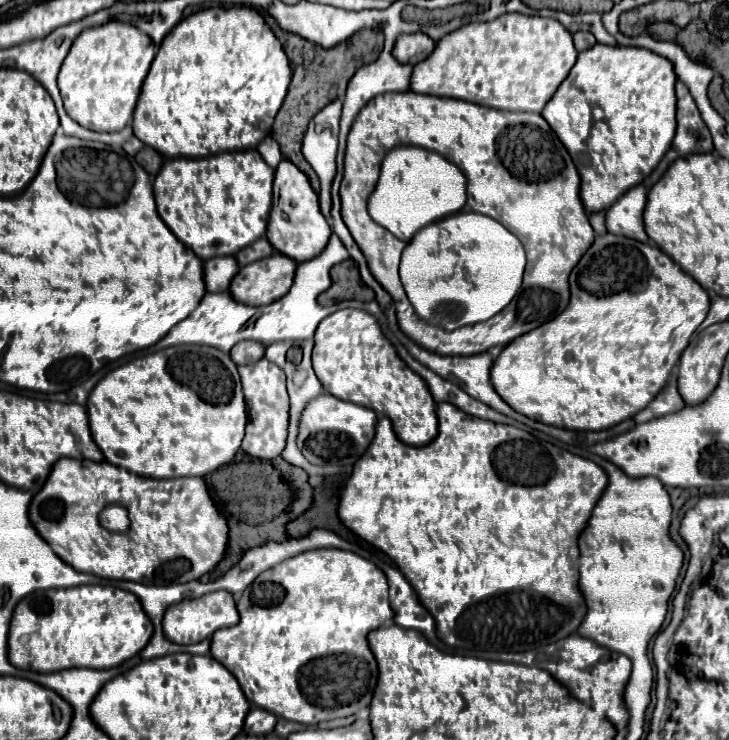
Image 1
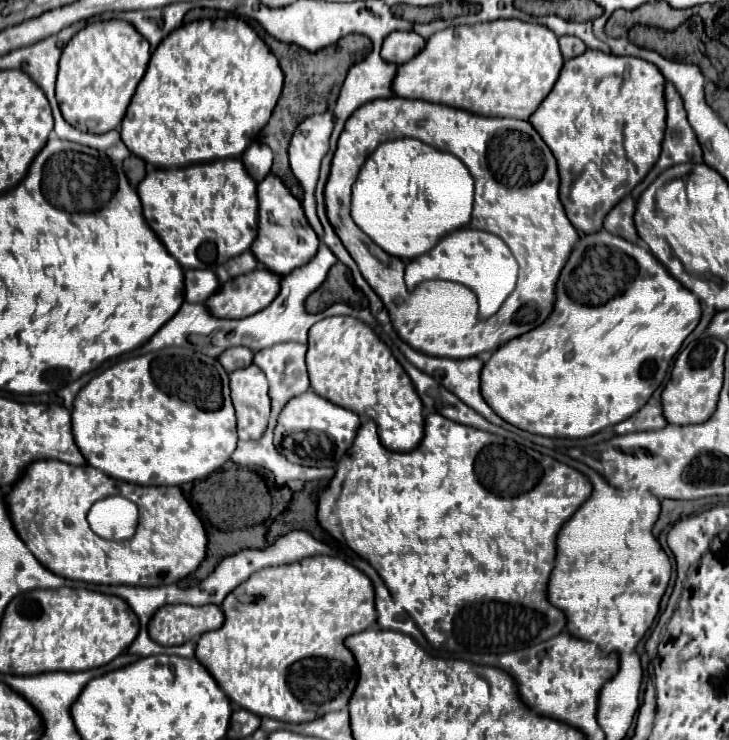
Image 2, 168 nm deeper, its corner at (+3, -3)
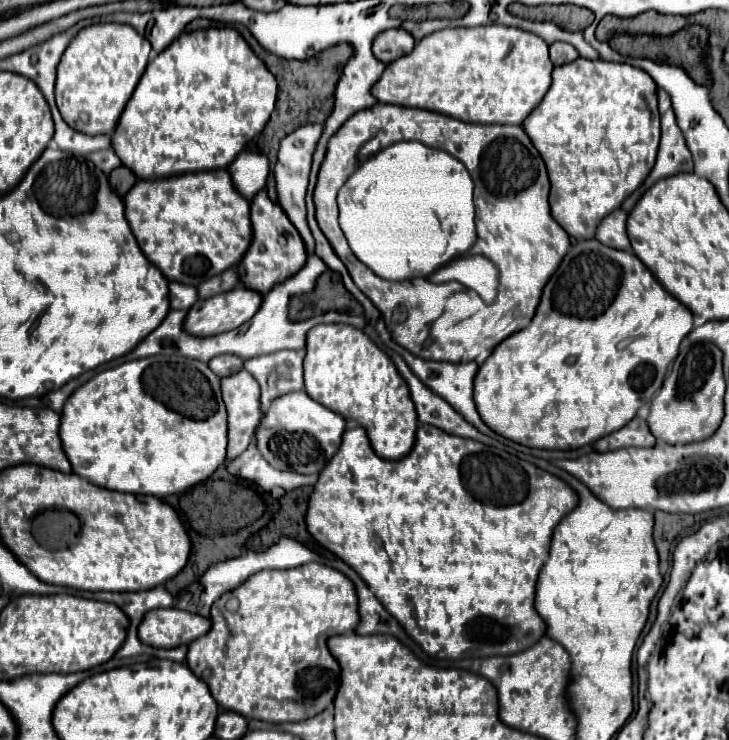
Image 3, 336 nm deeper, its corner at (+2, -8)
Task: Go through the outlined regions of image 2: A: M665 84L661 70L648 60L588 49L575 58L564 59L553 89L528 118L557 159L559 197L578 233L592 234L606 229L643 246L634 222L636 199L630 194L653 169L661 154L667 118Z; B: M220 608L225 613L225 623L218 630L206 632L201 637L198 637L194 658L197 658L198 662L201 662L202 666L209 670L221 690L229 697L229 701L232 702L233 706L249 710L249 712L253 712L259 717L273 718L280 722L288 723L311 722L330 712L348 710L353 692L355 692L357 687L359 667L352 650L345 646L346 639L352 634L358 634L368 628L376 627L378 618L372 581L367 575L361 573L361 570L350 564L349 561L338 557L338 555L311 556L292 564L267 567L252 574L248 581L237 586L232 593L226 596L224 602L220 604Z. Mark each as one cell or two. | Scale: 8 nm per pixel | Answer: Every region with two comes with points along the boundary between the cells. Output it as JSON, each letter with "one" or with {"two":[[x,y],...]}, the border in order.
{"A":{"two":[[629,195],[623,197],[606,214],[603,223],[604,228]]},"B":"one"}

